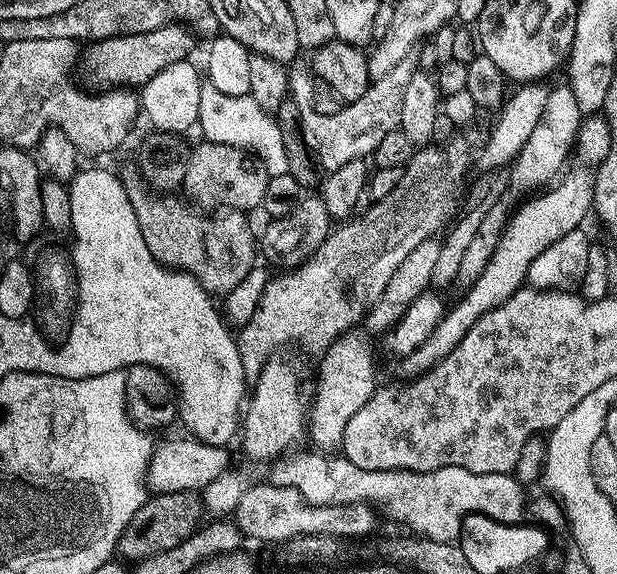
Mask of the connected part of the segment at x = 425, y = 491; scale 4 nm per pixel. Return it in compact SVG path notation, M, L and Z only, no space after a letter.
M317 451L298 452L283 455L269 466L269 480L273 484L300 491L300 495L304 495L304 499L313 505L364 503L379 510L382 508L392 520L407 525L411 534L424 536L430 541L457 542L461 535L461 524L466 516L473 513L482 513L490 519L510 525L519 524L525 518L522 516L527 516L528 513L528 496L526 497L525 493L527 490L516 476L509 473L477 473L464 471L464 467L440 467L427 473L413 473L403 469L364 471L364 467L356 467L356 463L341 455L327 455Z

